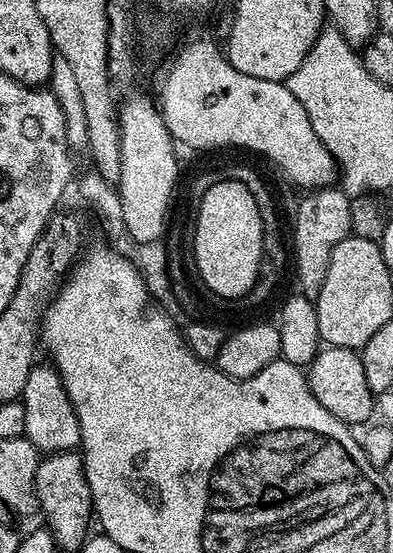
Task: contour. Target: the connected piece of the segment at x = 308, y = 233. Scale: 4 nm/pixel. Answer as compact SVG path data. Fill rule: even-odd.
M329 187L326 189L313 189L300 201L300 206L296 209L296 226L292 229L292 245L290 241L290 249L296 252L296 277L300 280L299 292L304 294L305 297L314 299L322 291L322 283L326 279L326 271L330 267L330 255L334 251L334 247L338 247L338 243L342 243L342 239L352 233L352 224L350 223L350 198L343 188Z

